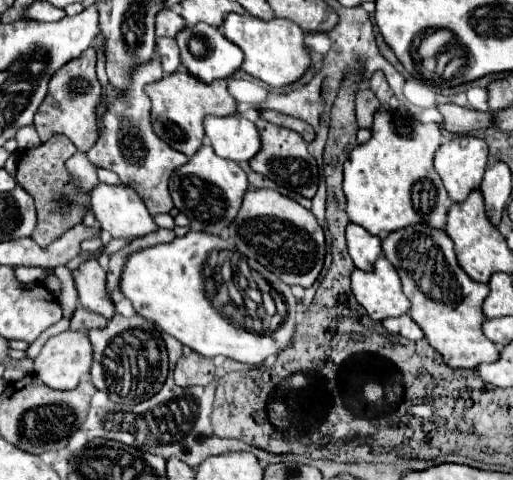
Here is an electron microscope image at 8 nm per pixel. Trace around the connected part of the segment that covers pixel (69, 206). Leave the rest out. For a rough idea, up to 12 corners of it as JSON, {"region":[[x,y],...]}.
{"region":[[63,134],[21,154],[17,182],[37,206],[31,238],[49,246],[89,210]]}

